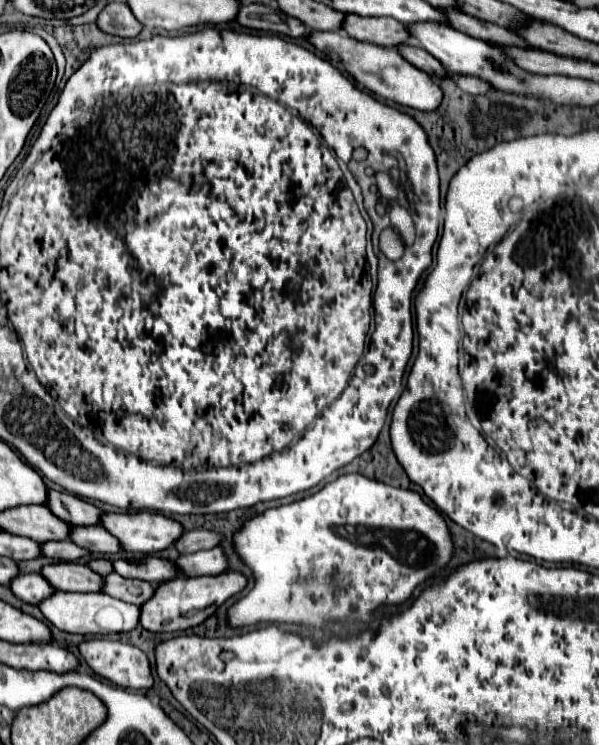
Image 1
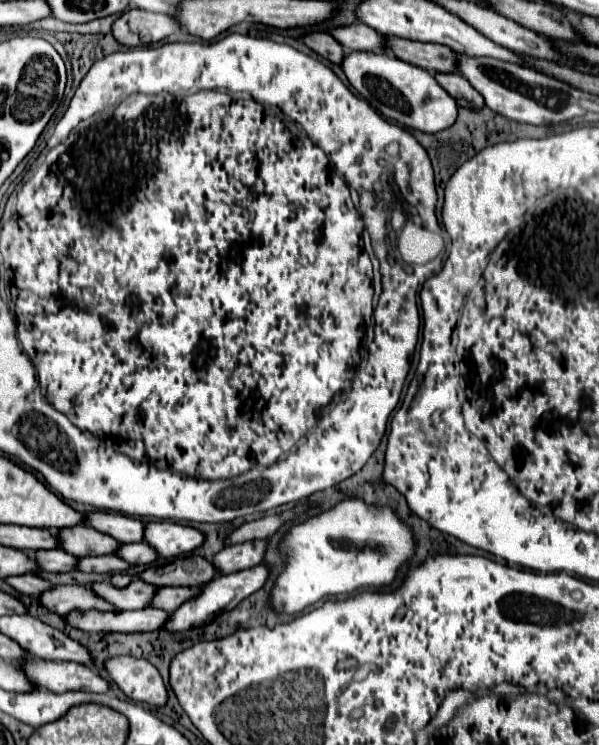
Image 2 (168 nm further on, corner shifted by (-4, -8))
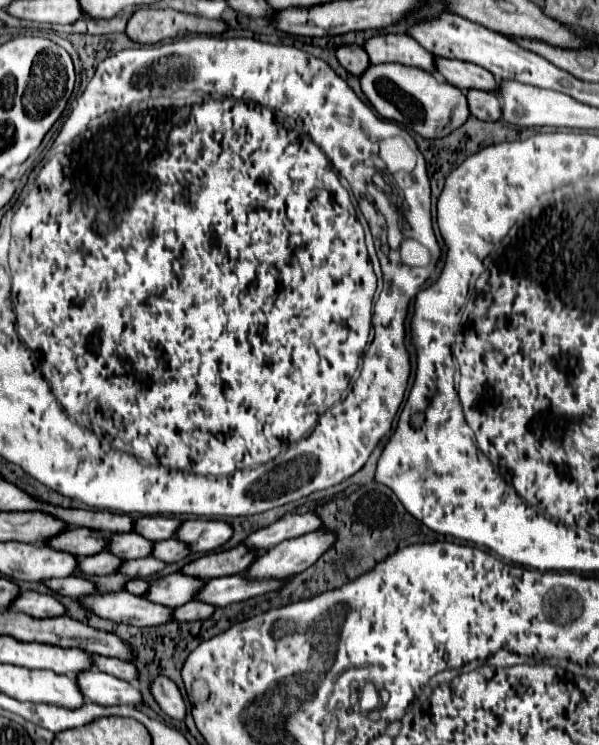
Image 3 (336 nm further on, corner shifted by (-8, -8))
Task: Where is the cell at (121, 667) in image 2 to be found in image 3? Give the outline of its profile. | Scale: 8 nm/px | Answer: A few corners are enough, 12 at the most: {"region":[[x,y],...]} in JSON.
{"region":[[156,678],[152,696],[174,720],[186,718],[178,686]]}

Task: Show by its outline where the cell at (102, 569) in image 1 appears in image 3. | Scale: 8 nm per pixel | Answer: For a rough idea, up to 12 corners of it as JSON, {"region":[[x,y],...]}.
{"region":[[132,578],[126,584],[126,590],[144,596],[150,588],[146,580]]}

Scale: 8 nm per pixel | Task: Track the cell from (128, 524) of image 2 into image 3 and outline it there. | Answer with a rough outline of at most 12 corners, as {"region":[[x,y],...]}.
{"region":[[142,516],[136,532],[154,542],[174,538],[182,520]]}

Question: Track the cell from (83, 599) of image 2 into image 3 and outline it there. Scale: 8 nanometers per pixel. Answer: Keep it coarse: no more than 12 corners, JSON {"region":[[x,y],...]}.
{"region":[[130,592],[80,598],[102,618],[158,626],[174,610]]}

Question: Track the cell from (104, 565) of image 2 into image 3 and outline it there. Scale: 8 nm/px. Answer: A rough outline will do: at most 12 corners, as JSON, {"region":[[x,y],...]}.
{"region":[[158,558],[124,562],[120,572],[130,578],[148,578],[162,572],[166,562]]}

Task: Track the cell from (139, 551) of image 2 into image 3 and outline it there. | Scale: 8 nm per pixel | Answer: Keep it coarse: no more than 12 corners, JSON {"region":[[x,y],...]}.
{"region":[[170,538],[156,542],[152,556],[164,562],[178,562],[190,548]]}

